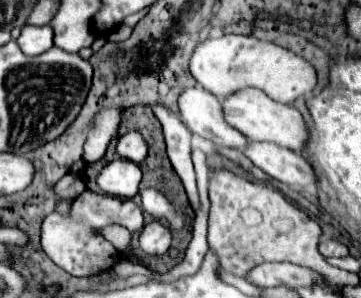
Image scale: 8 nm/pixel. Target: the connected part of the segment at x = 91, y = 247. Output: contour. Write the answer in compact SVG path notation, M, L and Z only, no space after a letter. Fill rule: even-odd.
M86 190L72 202L72 212L68 216L62 216L58 212L52 212L46 216L46 220L41 225L41 247L56 265L69 274L78 278L94 276L110 268L118 254L110 242L92 234L94 228L100 228L106 224L122 224L130 232L134 232L134 230L142 230L144 216L142 216L142 210L132 200L120 200L120 198L94 194Z

